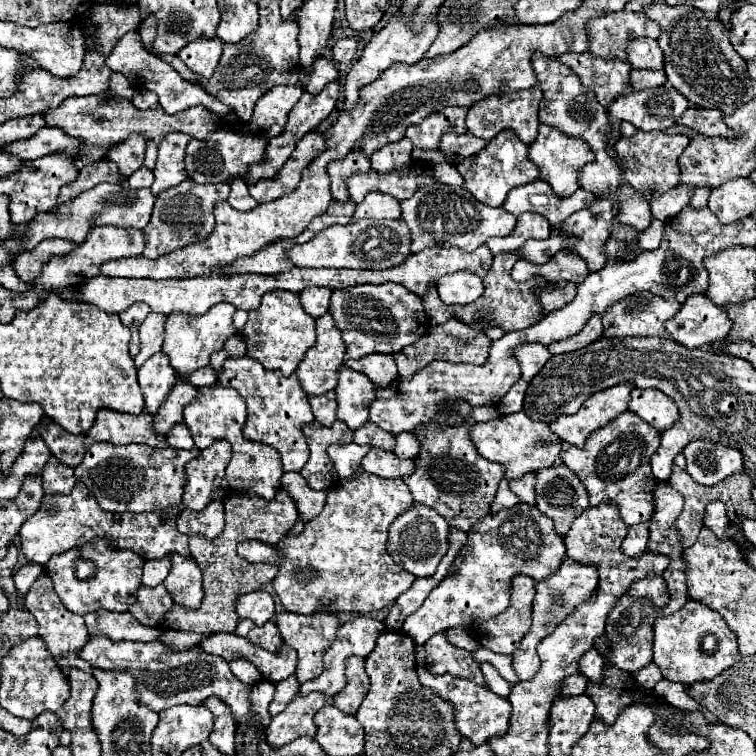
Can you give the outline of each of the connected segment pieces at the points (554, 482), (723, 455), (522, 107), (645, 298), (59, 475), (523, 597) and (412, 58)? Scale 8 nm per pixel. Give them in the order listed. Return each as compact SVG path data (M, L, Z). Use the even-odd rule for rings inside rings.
M560 463L536 471L536 507L554 521L556 533L564 537L572 521L590 503L576 473Z
M692 441L684 447L684 455L686 455L686 471L692 475L692 479L696 483L702 485L716 485L720 481L724 481L726 477L744 471L744 459L740 455L738 449L726 447L722 443L712 443L712 441Z
M530 87L526 91L518 91L518 93L510 93L510 95L504 95L504 97L488 97L480 103L474 103L470 109L468 109L468 117L466 117L466 125L468 125L468 131L476 137L482 137L482 139L494 139L502 129L512 129L516 131L516 135L526 143L534 143L536 135L538 135L538 107L540 107L540 101L542 101L542 91L540 87Z
M640 291L634 295L626 295L624 299L616 301L608 311L602 315L604 331L602 337L668 337L668 331L664 331L664 321L670 319L680 311L680 303L676 301L664 301L658 295L652 295L650 291Z
M52 457L42 471L42 489L46 495L56 495L56 493L70 493L72 487L76 485L76 477L74 477L74 469L66 467L64 463L60 463L56 457Z
M516 575L512 579L512 603L508 611L496 615L478 629L482 647L494 653L512 655L520 645L520 639L528 633L532 621L532 599L536 597L536 581L528 575Z
M392 17L392 19L388 21L388 25L386 25L384 29L380 29L380 31L368 41L368 45L364 47L360 59L356 59L356 61L352 63L352 69L350 69L350 73L346 75L346 83L344 83L344 97L346 97L346 105L344 105L344 107L348 109L348 107L356 105L356 101L358 101L358 89L364 87L364 85L368 85L368 83L372 83L372 81L376 81L378 75L380 75L384 69L388 69L392 63L398 63L398 61L400 61L400 63L412 65L412 63L420 61L422 55L424 55L424 53L428 51L428 47L432 45L432 41L436 39L436 35L438 35L438 25L436 25L436 19L434 19L434 17L430 17L430 19L426 21L426 25L424 25L424 29L422 29L420 33L412 33L412 29L406 27L404 23L400 23L398 17Z

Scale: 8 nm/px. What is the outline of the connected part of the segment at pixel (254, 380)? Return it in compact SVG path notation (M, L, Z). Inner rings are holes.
M240 357L226 359L218 377L218 385L234 387L248 405L248 419L242 429L244 437L250 441L260 441L276 447L280 453L284 471L300 471L308 461L308 443L300 431L304 423L312 423L314 415L310 411L310 403L306 393L300 387L296 375L282 375L280 371L264 369L256 359Z

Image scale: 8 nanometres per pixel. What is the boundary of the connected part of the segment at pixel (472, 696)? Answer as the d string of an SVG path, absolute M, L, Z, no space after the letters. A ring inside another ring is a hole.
M418 665L420 683L424 687L430 687L438 695L450 699L456 707L456 727L462 737L468 737L474 745L482 745L490 737L506 735L510 727L510 701L506 697L500 697L492 693L488 687L478 687L472 681L458 679L452 675L428 675L428 669L424 665Z

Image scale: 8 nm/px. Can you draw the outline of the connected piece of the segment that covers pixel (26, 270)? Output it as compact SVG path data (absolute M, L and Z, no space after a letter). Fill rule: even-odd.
M44 239L38 243L32 251L22 251L14 257L12 269L16 275L24 281L32 281L36 275L40 275L40 267L52 257L52 255L66 255L72 251L76 245L64 239Z

